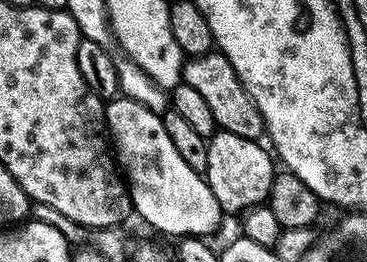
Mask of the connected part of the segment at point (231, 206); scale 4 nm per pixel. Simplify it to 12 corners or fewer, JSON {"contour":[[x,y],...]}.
{"contour":[[214,133],[203,176],[241,215],[269,200],[274,158],[260,140]]}

